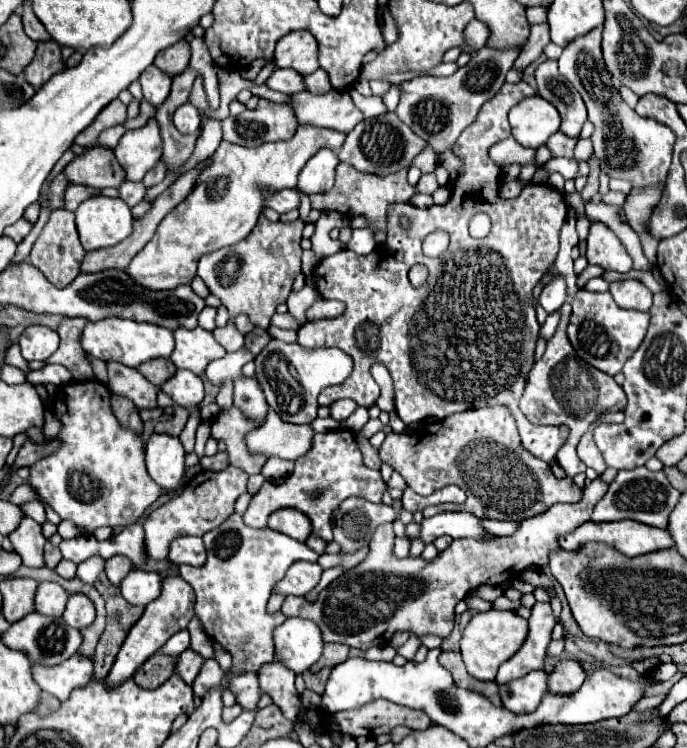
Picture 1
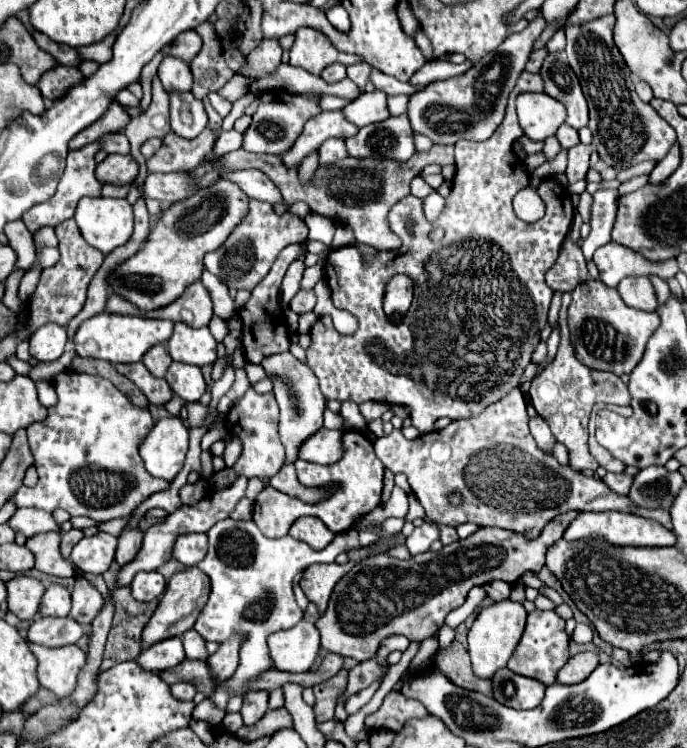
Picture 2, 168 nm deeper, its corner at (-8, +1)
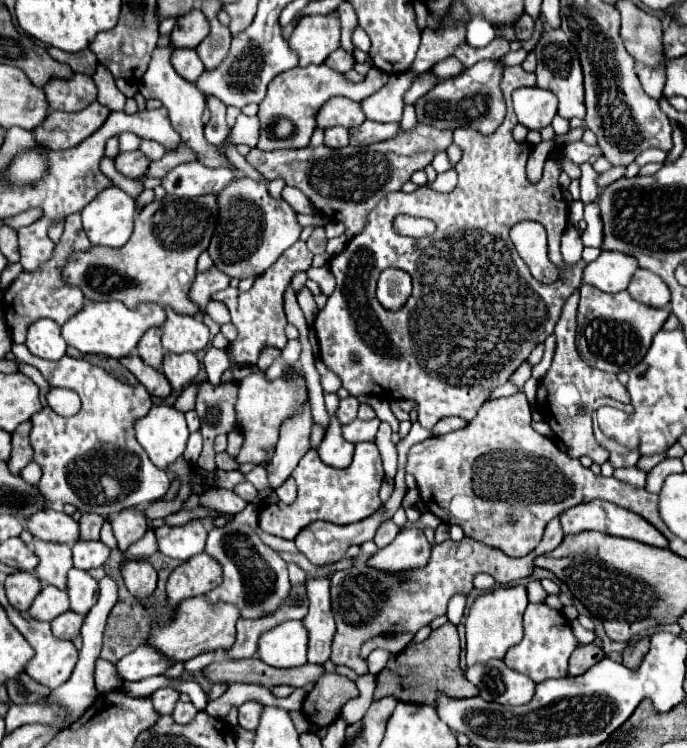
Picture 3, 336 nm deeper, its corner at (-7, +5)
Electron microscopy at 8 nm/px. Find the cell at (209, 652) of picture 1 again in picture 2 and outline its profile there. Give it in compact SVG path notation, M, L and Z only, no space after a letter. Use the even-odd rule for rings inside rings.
M194 629L186 631L182 635L182 643L186 649L186 659L206 659L206 643L202 641L202 637L198 637L198 633L194 633Z

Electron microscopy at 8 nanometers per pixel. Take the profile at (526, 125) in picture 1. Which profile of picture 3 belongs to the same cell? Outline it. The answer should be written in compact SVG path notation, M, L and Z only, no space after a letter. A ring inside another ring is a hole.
M521 87L513 93L513 107L521 125L541 131L557 115L557 97L539 87Z

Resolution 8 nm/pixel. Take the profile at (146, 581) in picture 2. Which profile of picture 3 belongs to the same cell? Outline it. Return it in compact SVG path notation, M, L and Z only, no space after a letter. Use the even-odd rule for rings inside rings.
M129 561L121 569L123 581L131 595L145 599L157 587L157 571L147 561Z

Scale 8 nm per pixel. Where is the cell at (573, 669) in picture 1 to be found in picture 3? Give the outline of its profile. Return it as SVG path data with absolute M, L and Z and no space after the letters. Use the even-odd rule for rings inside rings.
M577 645L577 649L573 651L573 655L569 659L569 677L577 677L577 675L585 673L591 665L601 661L603 657L605 657L605 653L597 645Z

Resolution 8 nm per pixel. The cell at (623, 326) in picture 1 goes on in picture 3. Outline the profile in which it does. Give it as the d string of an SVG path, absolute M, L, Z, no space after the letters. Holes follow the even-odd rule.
M579 285L579 309L577 309L577 351L579 355L585 359L587 365L597 367L601 371L609 371L609 373L621 373L621 371L629 371L633 369L647 353L653 335L663 327L663 323L669 317L669 309L667 307L649 307L643 305L639 301L635 301L627 291L619 291L619 293L601 293L599 289L593 289L593 285Z

